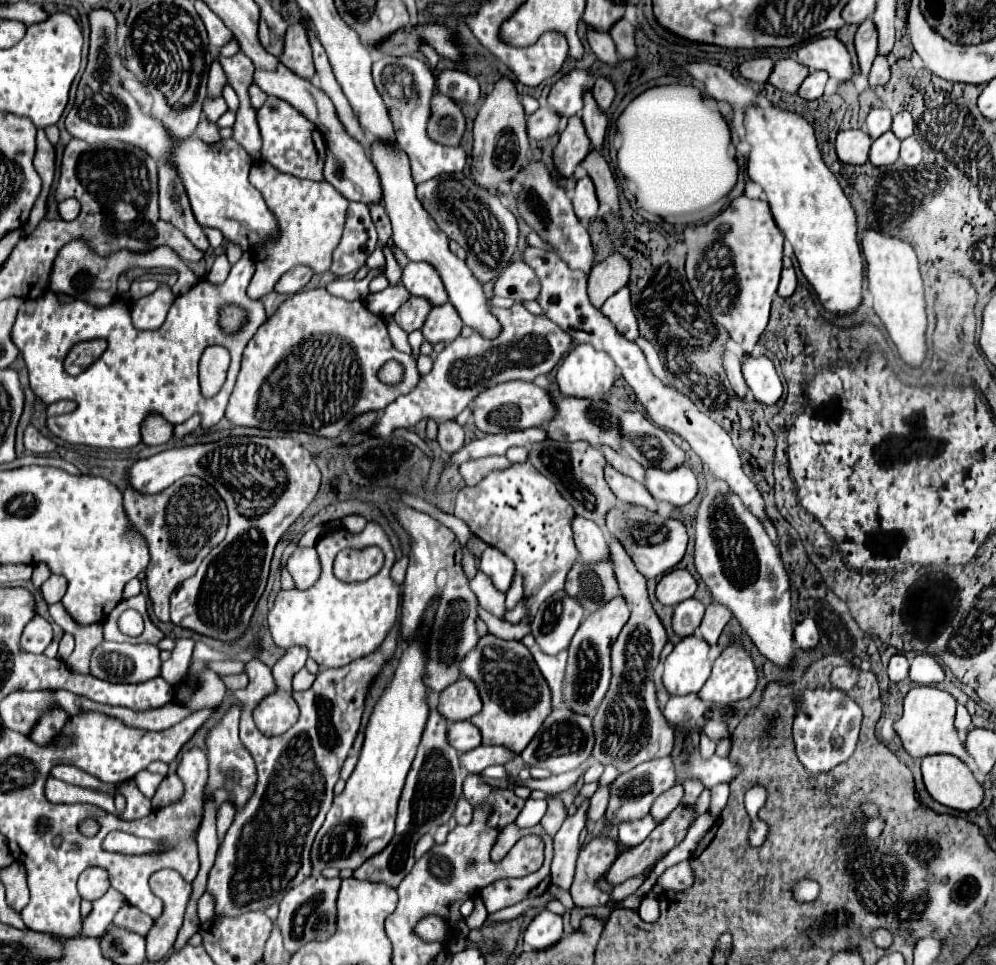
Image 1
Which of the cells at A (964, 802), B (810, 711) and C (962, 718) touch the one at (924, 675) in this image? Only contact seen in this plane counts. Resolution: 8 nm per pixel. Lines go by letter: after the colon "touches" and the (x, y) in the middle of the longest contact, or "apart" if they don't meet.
A: apart
B: apart
C: apart

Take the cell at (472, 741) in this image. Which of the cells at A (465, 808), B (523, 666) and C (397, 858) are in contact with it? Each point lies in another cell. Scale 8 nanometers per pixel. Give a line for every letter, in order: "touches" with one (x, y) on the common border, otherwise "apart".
A: apart
B: touches (478, 730)
C: touches (447, 740)

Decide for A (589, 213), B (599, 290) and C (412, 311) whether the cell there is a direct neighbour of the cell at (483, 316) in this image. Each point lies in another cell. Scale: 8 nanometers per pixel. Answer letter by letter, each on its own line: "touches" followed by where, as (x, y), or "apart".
A: apart
B: apart
C: apart

